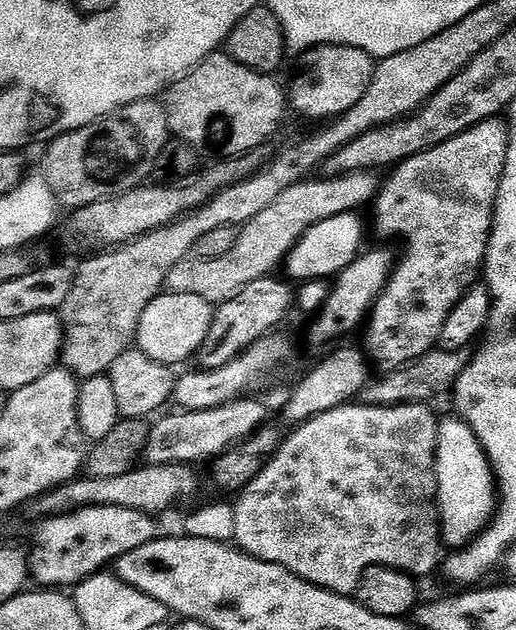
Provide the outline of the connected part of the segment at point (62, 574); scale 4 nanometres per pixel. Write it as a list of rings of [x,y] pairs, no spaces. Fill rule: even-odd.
[[[88,506],[71,514],[59,514],[36,523],[33,551],[27,554],[27,569],[32,581],[41,588],[76,588],[93,574],[112,567],[119,556],[143,548],[158,537],[159,530],[152,517],[131,508]]]

